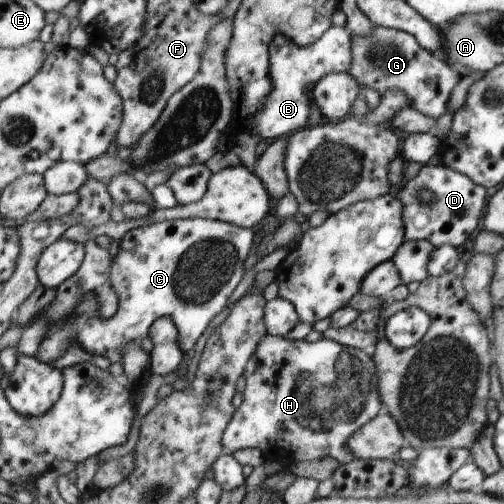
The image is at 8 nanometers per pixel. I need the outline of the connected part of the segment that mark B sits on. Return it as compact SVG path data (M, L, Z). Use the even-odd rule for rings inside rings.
M334 24L314 44L300 47L294 40L283 39L277 36L271 49L271 76L273 92L268 96L265 106L253 116L253 128L248 132L261 140L280 139L290 136L296 131L305 128L311 120L313 112L314 90L317 84L331 72L349 73L353 66L353 37L348 27Z

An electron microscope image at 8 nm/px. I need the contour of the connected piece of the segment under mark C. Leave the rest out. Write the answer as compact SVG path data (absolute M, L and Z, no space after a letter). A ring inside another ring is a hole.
M191 218L173 219L165 222L151 223L126 232L120 239L119 254L112 262L110 280L113 288L119 296L119 308L117 314L111 318L101 318L99 312L100 304L95 292L89 292L81 304L75 308L73 316L67 316L65 320L57 320L53 326L47 328L45 340L41 340L37 360L45 364L54 364L65 356L65 352L73 346L79 344L83 350L89 354L96 354L107 358L111 363L123 362L123 352L125 348L136 340L139 346L151 354L155 348L152 339L152 324L156 320L169 317L177 326L180 332L180 346L184 352L191 352L199 338L207 332L211 322L225 310L229 304L231 294L239 286L239 282L245 276L245 262L251 254L255 244L255 230L243 228L236 224L231 224L222 220Z

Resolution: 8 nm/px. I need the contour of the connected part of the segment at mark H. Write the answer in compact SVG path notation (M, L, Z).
M267 334L257 346L257 352L244 372L246 386L243 400L225 430L225 452L234 455L241 449L258 448L273 461L287 458L295 462L313 462L320 458L335 458L349 464L355 458L349 449L353 432L375 418L383 404L379 396L379 376L370 352L346 349L337 340L321 339L317 342L291 340Z

